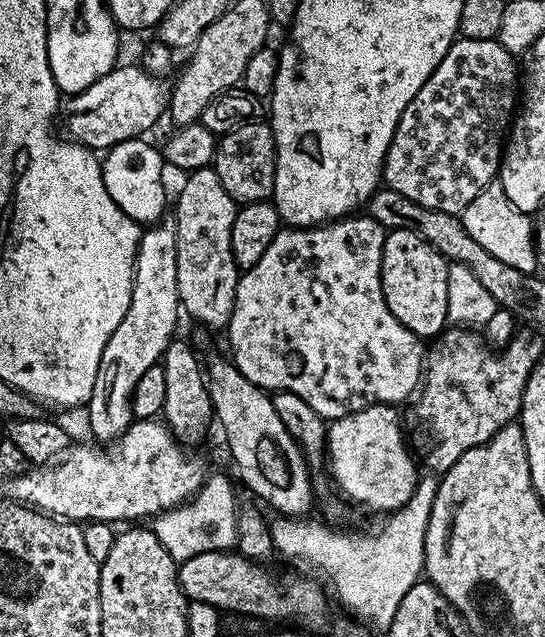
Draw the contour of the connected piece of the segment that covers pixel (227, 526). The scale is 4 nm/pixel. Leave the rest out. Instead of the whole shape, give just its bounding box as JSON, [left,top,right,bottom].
[152,473,238,563]

